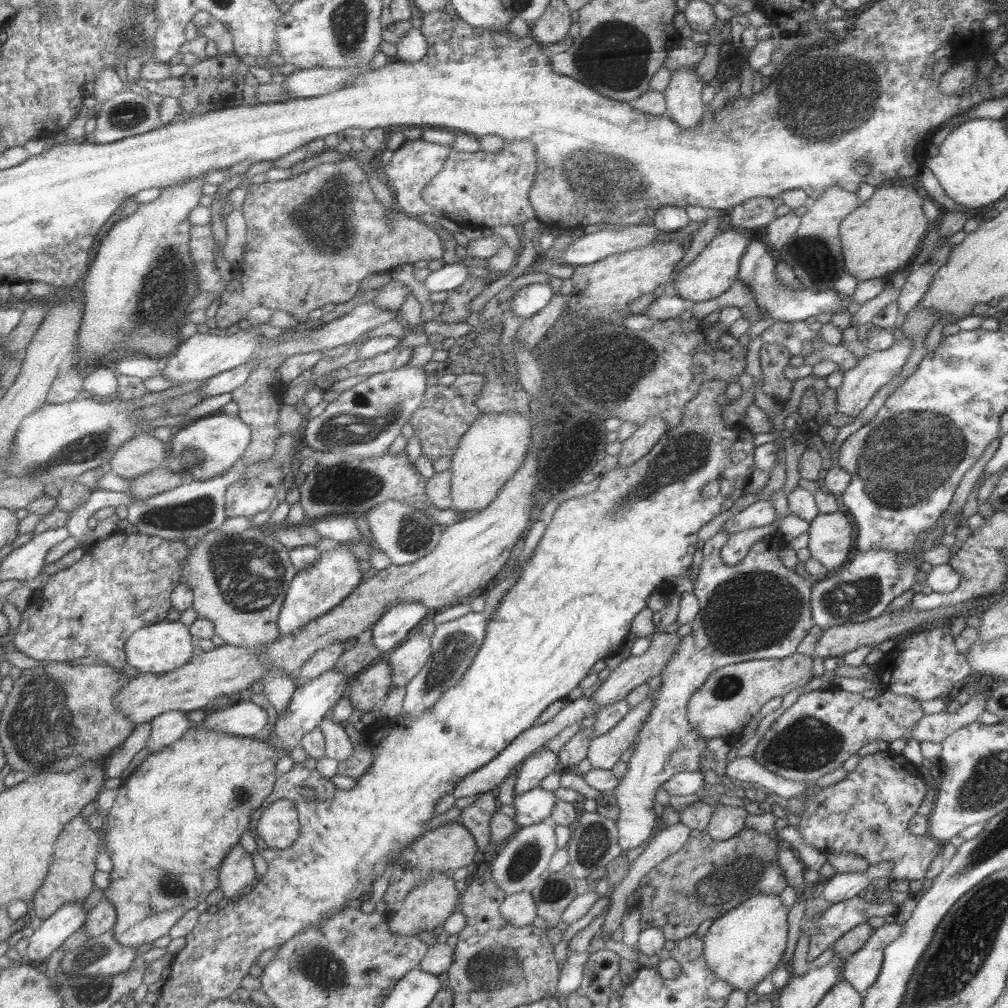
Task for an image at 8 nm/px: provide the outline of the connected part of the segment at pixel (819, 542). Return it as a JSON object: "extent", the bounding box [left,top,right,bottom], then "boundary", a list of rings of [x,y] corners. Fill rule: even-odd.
{"extent":[807,511,855,572],"boundary":[[[840,511],[829,514],[818,512],[807,525],[810,557],[831,572],[845,565],[855,534],[847,516]]]}

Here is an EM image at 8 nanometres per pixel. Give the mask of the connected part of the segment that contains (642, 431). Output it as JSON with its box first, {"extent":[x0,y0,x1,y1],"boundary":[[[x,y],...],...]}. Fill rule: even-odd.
{"extent":[617,417,668,467],"boundary":[[[653,417],[637,427],[622,443],[617,455],[617,466],[629,467],[653,448],[657,439],[668,430],[667,423]]]}

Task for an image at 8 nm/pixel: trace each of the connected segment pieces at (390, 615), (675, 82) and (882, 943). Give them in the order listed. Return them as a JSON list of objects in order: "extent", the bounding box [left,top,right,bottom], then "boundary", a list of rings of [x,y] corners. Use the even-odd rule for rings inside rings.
[{"extent":[370,601,428,656],"boundary":[[[400,601],[386,610],[372,625],[370,643],[383,656],[386,655],[417,631],[417,624],[428,609],[418,601]]]},{"extent":[662,67,707,129],"boundary":[[[679,67],[672,70],[668,85],[662,90],[666,104],[665,114],[684,129],[698,126],[705,108],[701,101],[701,90],[707,82],[694,69]]]},{"extent":[843,923,903,996],"boundary":[[[883,923],[874,928],[861,948],[851,954],[844,962],[843,978],[862,996],[879,975],[882,951],[902,933],[903,925]]]}]

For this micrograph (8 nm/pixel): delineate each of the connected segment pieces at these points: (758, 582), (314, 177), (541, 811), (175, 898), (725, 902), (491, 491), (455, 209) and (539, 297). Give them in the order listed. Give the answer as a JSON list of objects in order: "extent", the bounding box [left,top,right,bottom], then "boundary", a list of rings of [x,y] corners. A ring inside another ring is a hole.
[{"extent":[611,531,813,853],"boundary":[[[718,531],[714,536],[702,541],[702,561],[695,581],[692,583],[692,593],[698,600],[697,616],[690,623],[691,630],[680,638],[677,650],[665,663],[658,674],[659,686],[650,696],[652,705],[637,731],[630,746],[632,754],[626,762],[625,774],[618,779],[617,787],[611,793],[616,798],[618,816],[615,820],[617,828],[617,844],[626,853],[635,849],[651,836],[655,826],[653,800],[655,790],[668,778],[679,772],[695,772],[699,769],[699,758],[706,749],[706,738],[692,729],[686,717],[689,697],[701,686],[713,670],[736,662],[749,659],[785,658],[795,653],[795,647],[804,638],[813,625],[810,612],[811,584],[797,573],[783,566],[779,558],[782,546],[787,544],[782,536],[774,532],[770,537],[754,542],[748,553],[733,566],[726,565],[720,557],[720,550],[725,544],[727,534]]]},{"extent":[211,158,443,332],"boundary":[[[340,158],[333,163],[319,163],[318,165],[308,169],[305,172],[287,179],[278,181],[265,181],[261,184],[251,183],[246,186],[246,195],[242,203],[241,212],[245,218],[245,244],[243,245],[242,262],[238,262],[236,267],[231,268],[233,278],[227,282],[226,287],[222,290],[220,296],[220,304],[215,312],[211,325],[217,332],[221,332],[232,324],[243,324],[246,314],[250,308],[256,306],[266,306],[271,310],[282,310],[294,316],[299,322],[307,322],[309,320],[309,312],[315,308],[321,308],[329,302],[339,304],[347,302],[356,293],[358,282],[373,273],[389,272],[395,266],[401,264],[413,264],[417,260],[439,260],[443,254],[443,241],[436,234],[436,228],[427,226],[419,218],[409,216],[396,207],[393,210],[387,210],[384,205],[378,201],[369,188],[366,171],[355,159]]]},{"extent":[511,786,555,827],"boundary":[[[538,786],[523,794],[517,794],[511,803],[514,809],[513,822],[518,827],[527,827],[541,821],[548,821],[555,803],[554,792]]]},{"extent":[103,724,278,947],"boundary":[[[193,724],[186,730],[185,736],[181,740],[175,741],[171,746],[167,746],[161,751],[150,753],[141,765],[127,777],[119,787],[113,806],[106,812],[107,822],[103,832],[106,852],[113,863],[113,870],[110,872],[110,886],[103,891],[103,898],[107,898],[109,903],[113,903],[117,909],[117,922],[114,926],[114,935],[117,942],[127,947],[139,947],[143,944],[155,942],[157,938],[169,934],[173,930],[173,926],[177,924],[177,920],[181,920],[187,910],[195,908],[195,904],[199,904],[199,902],[206,901],[208,895],[220,886],[220,865],[224,858],[228,856],[229,850],[239,844],[240,838],[247,831],[249,817],[271,794],[276,779],[275,762],[278,758],[278,751],[268,744],[264,735],[233,736],[214,730],[202,730],[200,725]]]},{"extent":[633,829,786,941],"boundary":[[[744,829],[725,841],[715,841],[704,830],[690,830],[688,840],[677,853],[671,854],[660,864],[657,864],[647,875],[641,878],[637,886],[637,904],[633,908],[640,912],[640,927],[655,927],[661,930],[667,940],[676,941],[680,938],[693,935],[697,926],[707,920],[716,919],[725,914],[729,909],[751,896],[769,894],[777,896],[786,888],[783,871],[777,865],[777,854],[782,842],[778,839],[757,833],[753,829]]]},{"extent":[450,411,531,512],"boundary":[[[514,411],[481,413],[462,434],[455,452],[450,456],[451,508],[464,512],[489,506],[525,460],[531,435],[531,419],[523,418],[521,414]]]},{"extent":[421,130,536,229],"boundary":[[[425,130],[421,138],[429,143],[449,147],[441,170],[421,189],[421,198],[439,214],[465,229],[510,224],[518,227],[536,218],[528,199],[528,192],[536,173],[536,156],[529,140],[507,142],[496,153],[459,152],[453,150],[456,132]]]},{"extent":[508,283,554,320],"boundary":[[[548,283],[528,284],[516,290],[508,310],[522,320],[531,318],[539,309],[543,308],[554,295]]]}]

